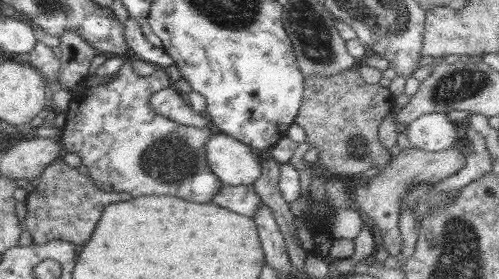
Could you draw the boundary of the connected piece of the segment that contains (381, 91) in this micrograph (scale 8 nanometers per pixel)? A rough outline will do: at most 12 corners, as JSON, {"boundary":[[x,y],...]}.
{"boundary":[[357,68],[303,78],[294,122],[321,177],[392,159],[378,127],[394,107]]}

